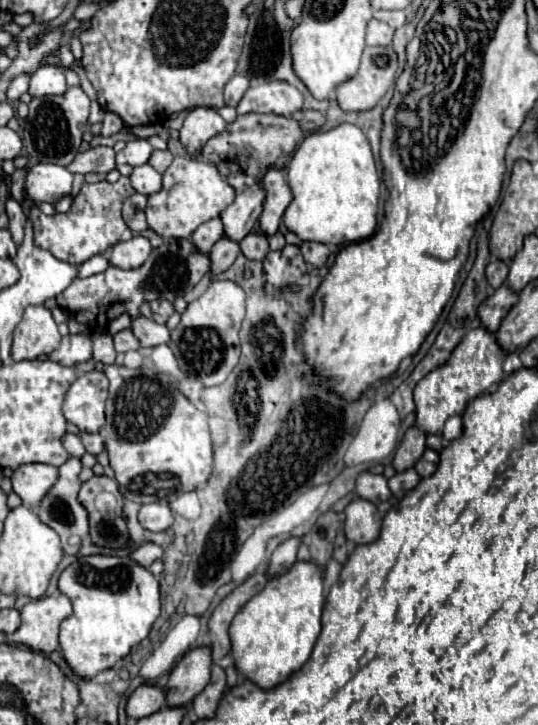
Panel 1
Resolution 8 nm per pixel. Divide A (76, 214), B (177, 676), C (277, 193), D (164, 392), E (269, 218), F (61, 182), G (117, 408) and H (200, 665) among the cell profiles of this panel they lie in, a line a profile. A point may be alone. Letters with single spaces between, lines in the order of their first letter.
A
B H
C E
D G
F

